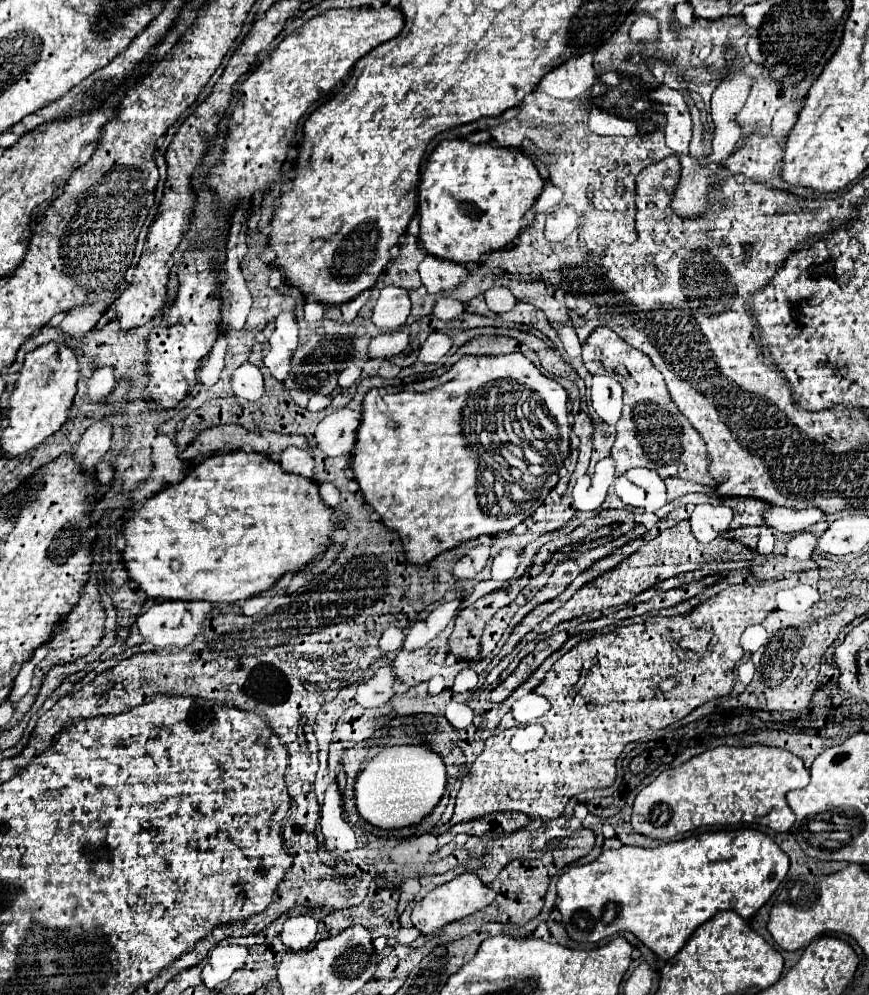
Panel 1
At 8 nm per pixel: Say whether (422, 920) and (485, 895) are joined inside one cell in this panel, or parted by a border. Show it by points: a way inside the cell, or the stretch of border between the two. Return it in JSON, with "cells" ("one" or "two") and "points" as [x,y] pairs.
{"cells":"one","points":[[451,903]]}

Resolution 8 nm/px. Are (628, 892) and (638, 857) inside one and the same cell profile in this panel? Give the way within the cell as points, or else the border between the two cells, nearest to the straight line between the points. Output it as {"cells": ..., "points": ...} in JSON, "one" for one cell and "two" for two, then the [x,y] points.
{"cells":"one","points":[[633,875]]}

